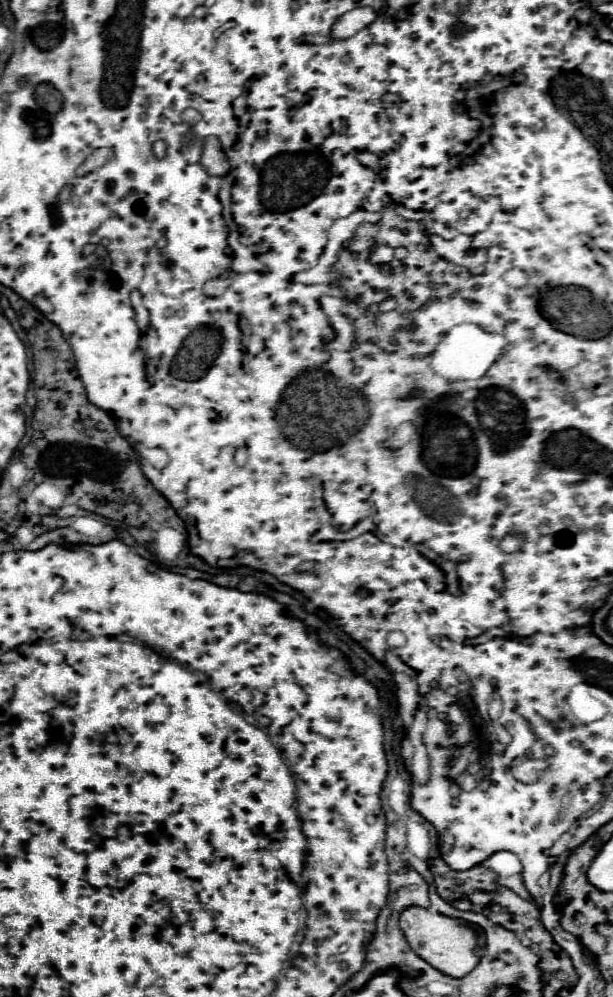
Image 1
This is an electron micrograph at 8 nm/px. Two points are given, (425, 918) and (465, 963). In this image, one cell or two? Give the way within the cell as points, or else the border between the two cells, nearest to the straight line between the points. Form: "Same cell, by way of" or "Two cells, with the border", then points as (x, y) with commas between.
Same cell, by way of (451, 937)

